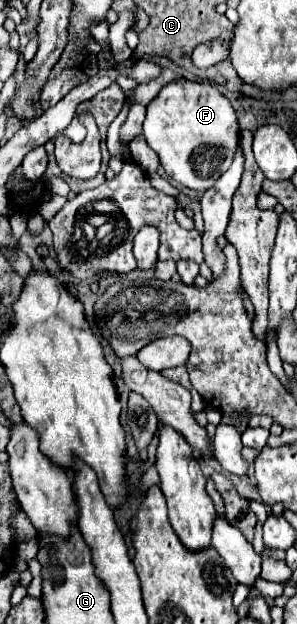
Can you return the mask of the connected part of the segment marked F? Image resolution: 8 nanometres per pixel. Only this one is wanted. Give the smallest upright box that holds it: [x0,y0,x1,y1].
[143,78,239,192]

